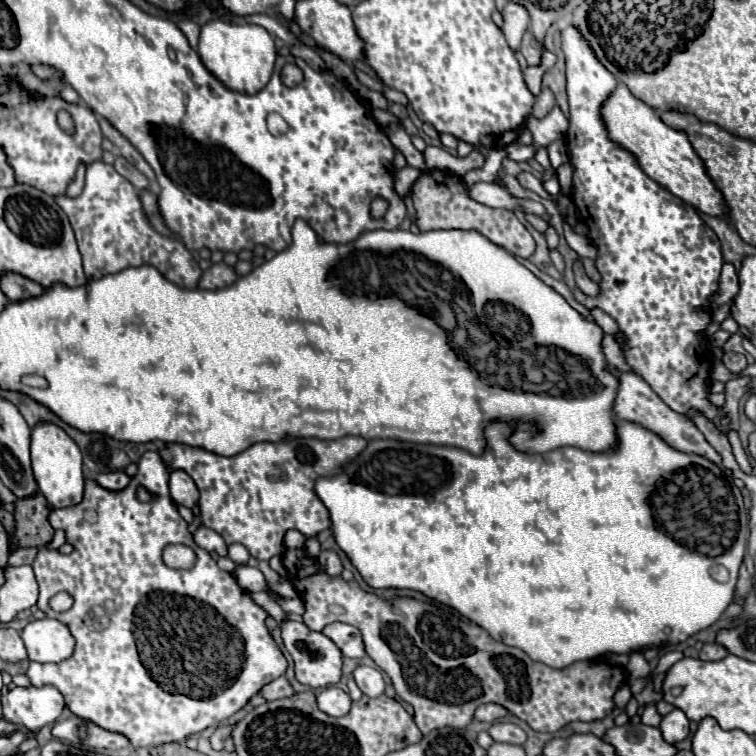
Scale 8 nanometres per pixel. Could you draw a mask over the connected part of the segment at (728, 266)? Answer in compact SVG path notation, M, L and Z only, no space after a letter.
M725 262L723 264L723 270L721 270L721 280L719 280L719 292L713 296L713 310L719 308L721 304L733 300L739 292L739 278L737 278L737 272L735 272L735 266L731 262Z

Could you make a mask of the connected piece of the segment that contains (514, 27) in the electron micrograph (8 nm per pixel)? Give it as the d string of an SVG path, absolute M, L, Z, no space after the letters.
M509 2L501 14L503 14L503 28L501 28L503 36L507 38L507 44L513 50L519 50L521 38L529 28L529 14L523 6L513 4L513 2Z

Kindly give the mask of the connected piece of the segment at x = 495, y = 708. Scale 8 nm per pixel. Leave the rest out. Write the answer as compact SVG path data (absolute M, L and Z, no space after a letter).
M481 704L477 710L475 710L475 720L481 720L481 722L495 722L499 718L503 718L507 714L507 710L499 704Z

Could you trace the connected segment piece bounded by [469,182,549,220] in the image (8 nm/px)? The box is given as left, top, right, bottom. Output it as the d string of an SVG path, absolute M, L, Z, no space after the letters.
M479 182L475 186L469 188L469 196L479 202L479 204L485 204L485 206L491 206L491 208L513 208L513 210L525 210L525 212L533 212L541 218L549 218L545 214L545 208L539 204L539 202L533 202L533 200L521 200L521 198L515 198L511 192L507 192L503 186L497 186L497 184L485 184L485 182Z

